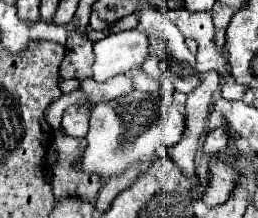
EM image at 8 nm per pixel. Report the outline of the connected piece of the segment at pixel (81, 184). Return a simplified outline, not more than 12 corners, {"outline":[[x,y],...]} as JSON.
{"outline":[[54,131],[58,163],[50,169],[54,197],[94,199],[100,175],[86,175],[78,161],[86,140]]}

